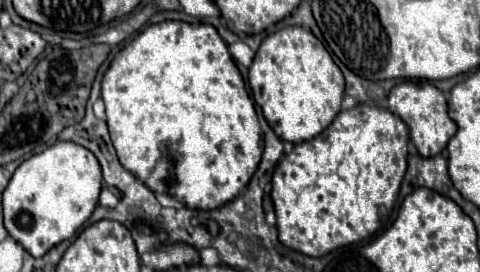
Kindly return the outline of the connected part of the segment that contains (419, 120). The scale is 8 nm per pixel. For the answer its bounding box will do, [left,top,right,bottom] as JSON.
[389,80,455,156]

